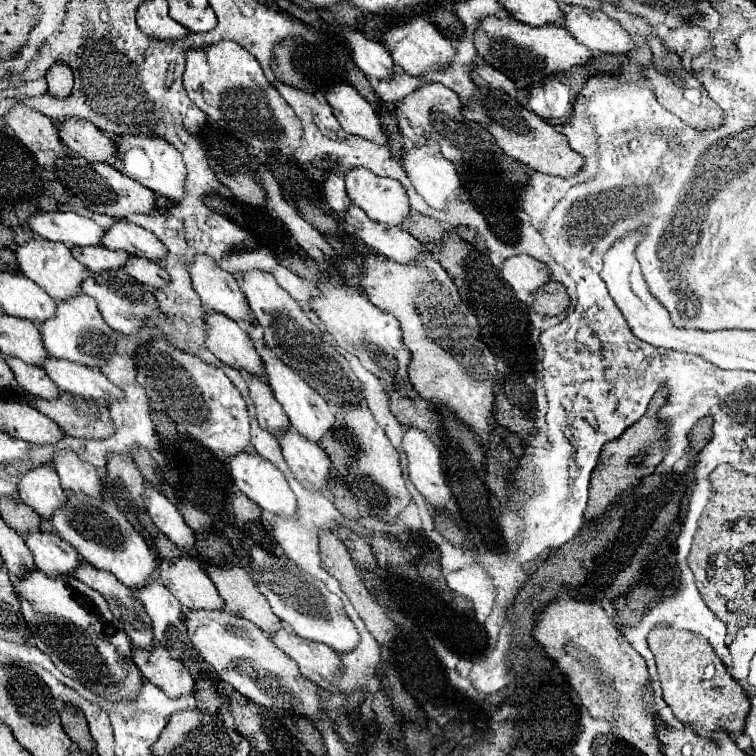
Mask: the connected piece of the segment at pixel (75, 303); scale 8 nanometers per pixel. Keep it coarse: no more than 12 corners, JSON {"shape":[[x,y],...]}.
{"shape":[[86,294],[38,322],[54,358],[98,368],[116,332]]}

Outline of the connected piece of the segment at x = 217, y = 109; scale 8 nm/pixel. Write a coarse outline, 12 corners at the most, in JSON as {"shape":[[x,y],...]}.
{"shape":[[240,44],[186,50],[212,122],[294,158],[302,124]]}

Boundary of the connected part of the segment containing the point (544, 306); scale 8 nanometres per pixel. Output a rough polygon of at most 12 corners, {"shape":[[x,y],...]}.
{"shape":[[554,280],[532,294],[530,308],[558,316],[570,304],[566,288]]}

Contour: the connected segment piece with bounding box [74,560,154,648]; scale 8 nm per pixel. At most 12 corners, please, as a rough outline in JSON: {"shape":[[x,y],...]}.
{"shape":[[84,560],[74,576],[104,596],[132,644],[152,648],[142,602],[112,572]]}

